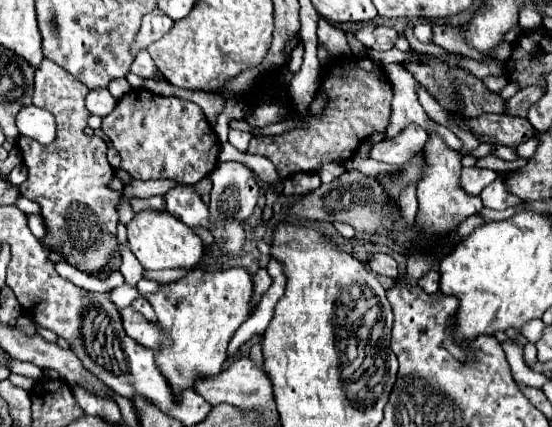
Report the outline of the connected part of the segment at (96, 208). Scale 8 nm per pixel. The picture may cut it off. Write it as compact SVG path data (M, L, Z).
M44 59L36 69L32 103L40 109L48 109L56 117L56 139L50 145L38 145L38 141L20 136L18 149L28 167L28 179L20 185L20 191L42 207L42 217L48 227L46 245L60 251L76 269L90 273L102 269L110 253L118 249L116 227L122 191L110 187L114 169L106 161L108 145L104 139L84 135L84 127L90 119L90 111L84 105L86 95L88 89L80 85L76 77L70 77L70 73L54 65L54 61Z

